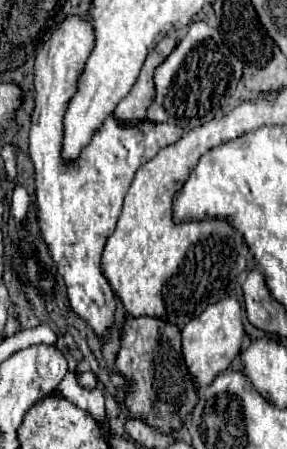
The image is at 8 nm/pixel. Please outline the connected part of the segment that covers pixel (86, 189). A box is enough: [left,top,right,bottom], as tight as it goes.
[30,18,184,336]

